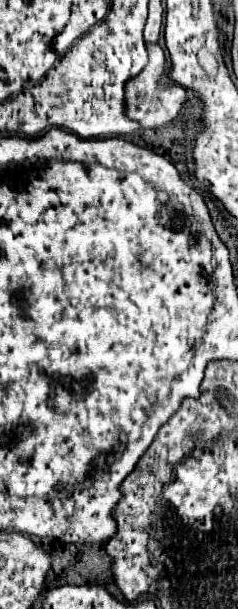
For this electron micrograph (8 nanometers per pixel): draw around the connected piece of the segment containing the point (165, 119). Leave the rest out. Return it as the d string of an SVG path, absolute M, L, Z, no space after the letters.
M147 46L149 50L149 66L141 70L139 76L131 78L125 84L125 98L127 98L127 114L141 122L143 128L161 128L181 116L181 108L185 104L185 90L175 82L169 82L165 76L165 54L161 46Z

